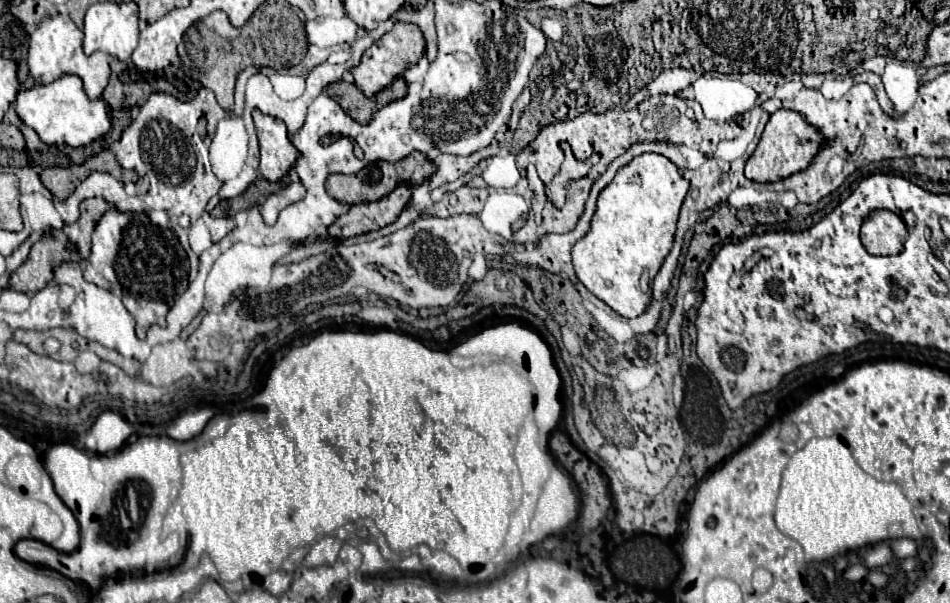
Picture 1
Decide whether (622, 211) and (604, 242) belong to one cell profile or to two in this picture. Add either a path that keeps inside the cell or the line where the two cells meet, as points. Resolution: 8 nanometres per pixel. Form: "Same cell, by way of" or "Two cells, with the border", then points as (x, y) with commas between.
Same cell, by way of (615, 225)

